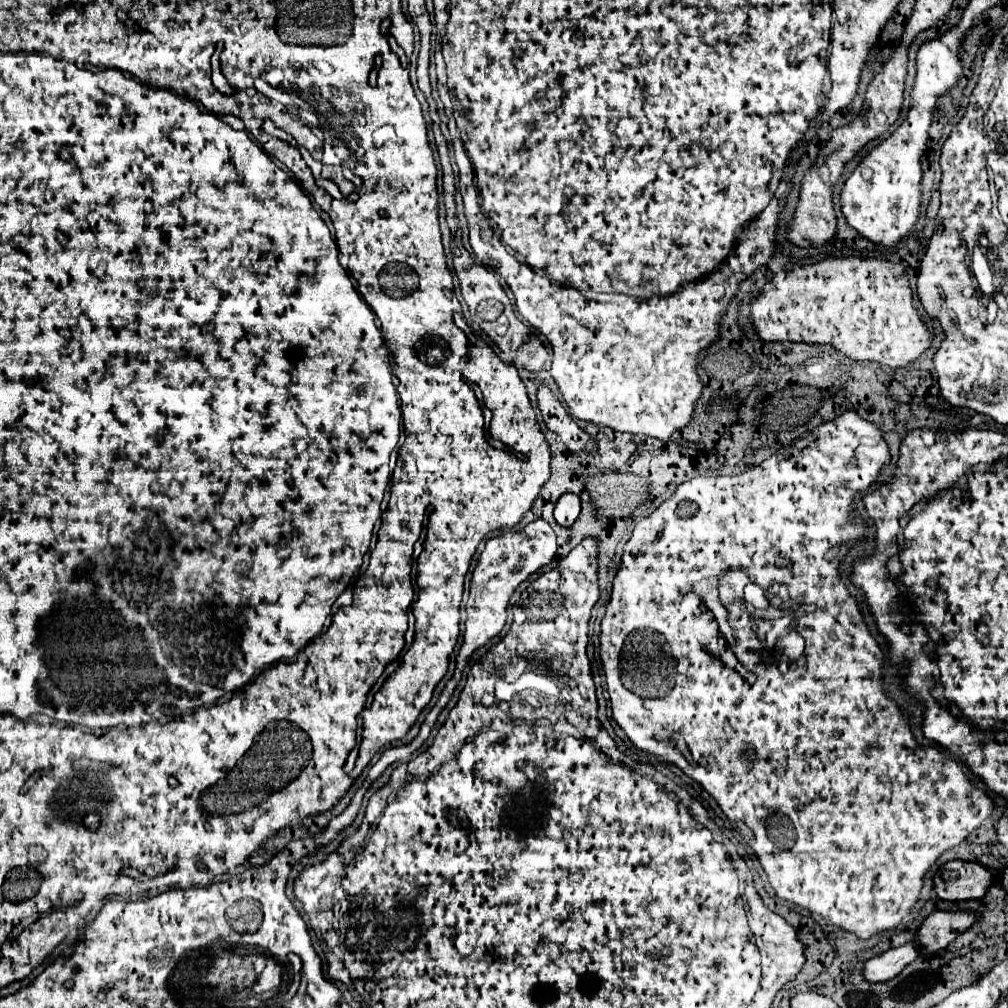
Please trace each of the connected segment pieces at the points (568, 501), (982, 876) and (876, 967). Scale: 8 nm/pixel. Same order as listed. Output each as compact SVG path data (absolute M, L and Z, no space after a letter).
M566 493L558 499L554 509L554 519L562 527L572 527L580 515L580 497L574 493Z
M948 861L934 875L936 897L942 901L980 899L992 883L992 873L986 867L966 861Z
M906 943L894 949L888 949L882 955L868 959L862 967L864 981L880 983L896 977L908 963L912 963L920 955L920 947L916 943Z

